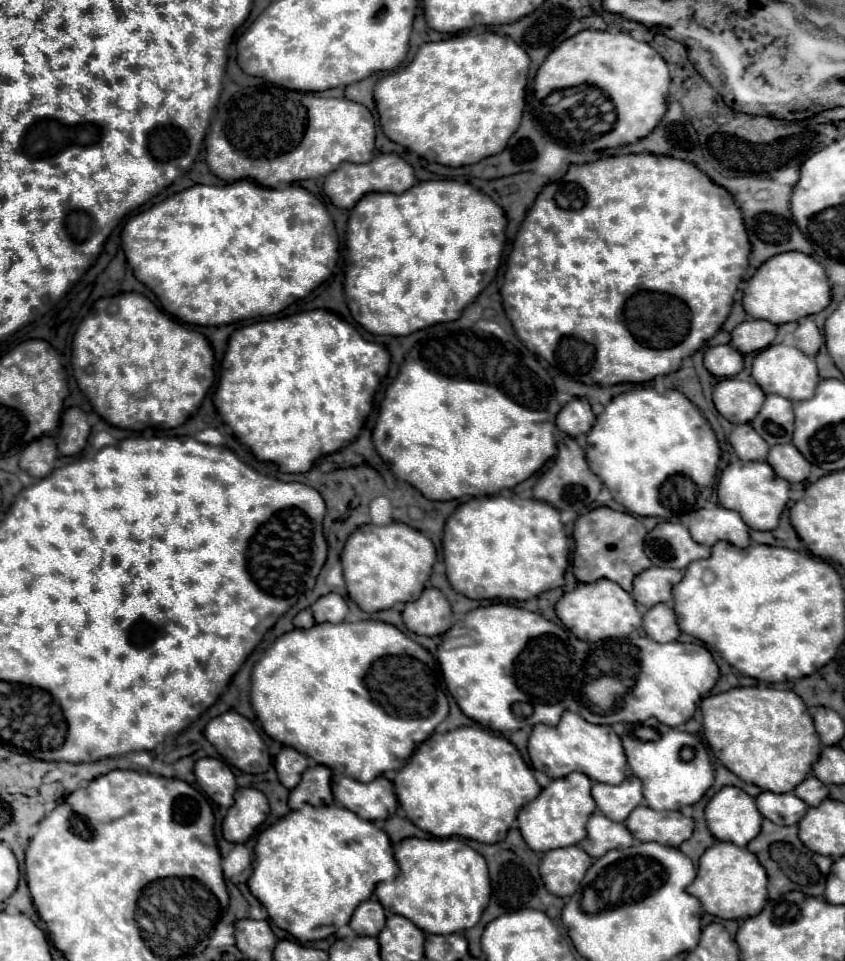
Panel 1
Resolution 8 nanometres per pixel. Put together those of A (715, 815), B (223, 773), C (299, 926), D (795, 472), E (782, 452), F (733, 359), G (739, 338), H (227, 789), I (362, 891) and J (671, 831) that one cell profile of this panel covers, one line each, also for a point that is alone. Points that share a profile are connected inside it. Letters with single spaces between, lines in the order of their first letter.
A
B H
C I
D E
F
G
J

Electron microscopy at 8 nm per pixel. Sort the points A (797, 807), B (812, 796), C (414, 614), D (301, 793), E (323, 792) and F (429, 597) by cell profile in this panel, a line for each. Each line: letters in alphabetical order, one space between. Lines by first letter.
A
B
C F
D E

